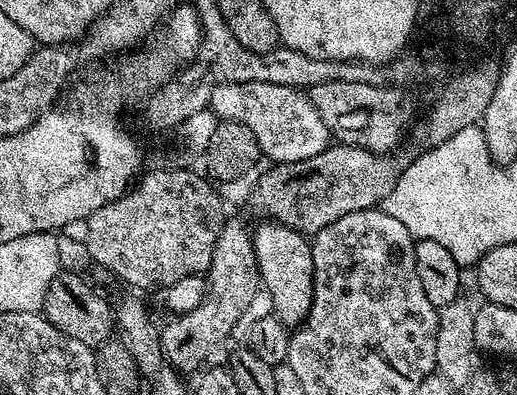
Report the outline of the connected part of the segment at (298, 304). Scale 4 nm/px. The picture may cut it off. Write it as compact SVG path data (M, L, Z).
M262 221L252 231L254 255L258 259L258 274L261 286L272 297L274 314L287 328L297 328L306 320L312 305L314 270L312 269L311 240L301 231L293 231L283 223Z

